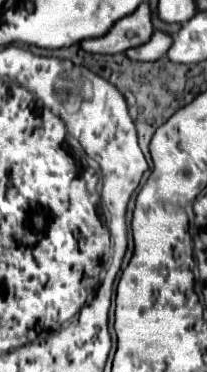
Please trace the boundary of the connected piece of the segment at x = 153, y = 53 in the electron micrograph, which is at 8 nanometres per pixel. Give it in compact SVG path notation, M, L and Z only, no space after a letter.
M157 29L145 45L127 49L125 55L133 61L157 61L157 59L165 57L165 53L169 51L169 45L173 45L173 37L169 33Z

